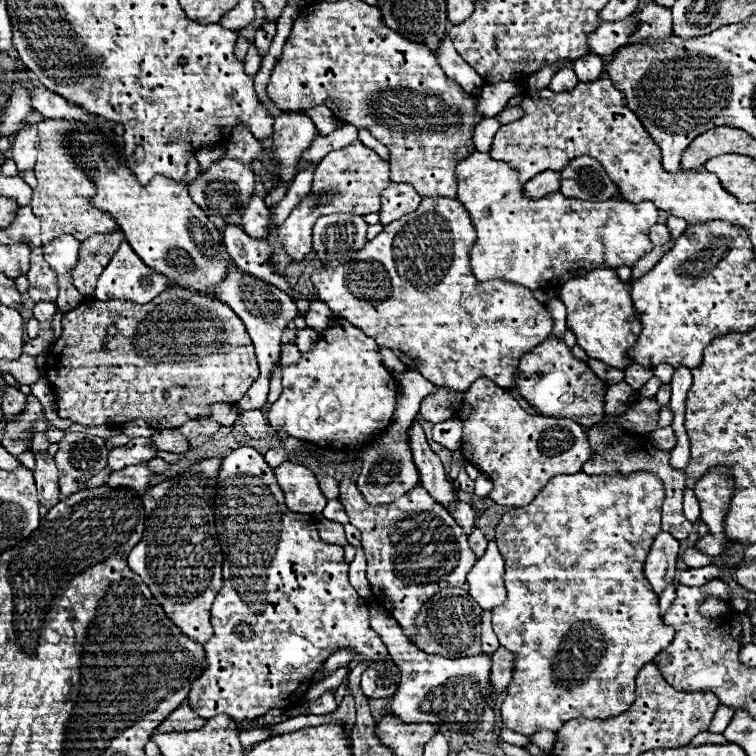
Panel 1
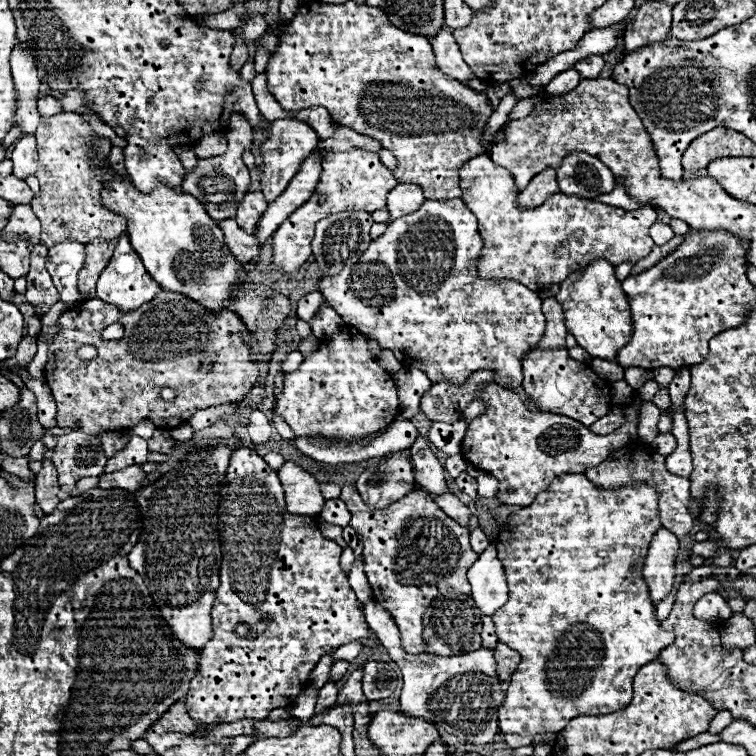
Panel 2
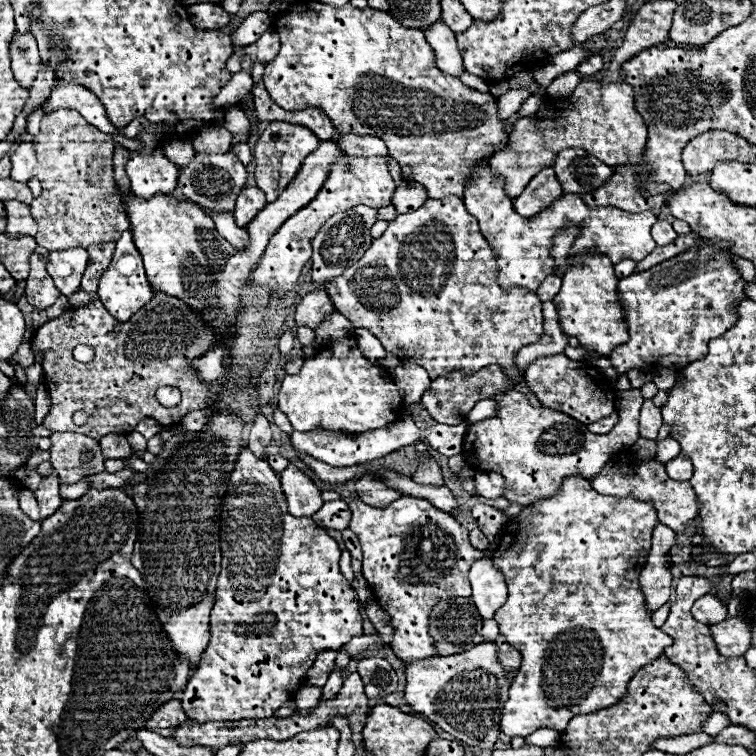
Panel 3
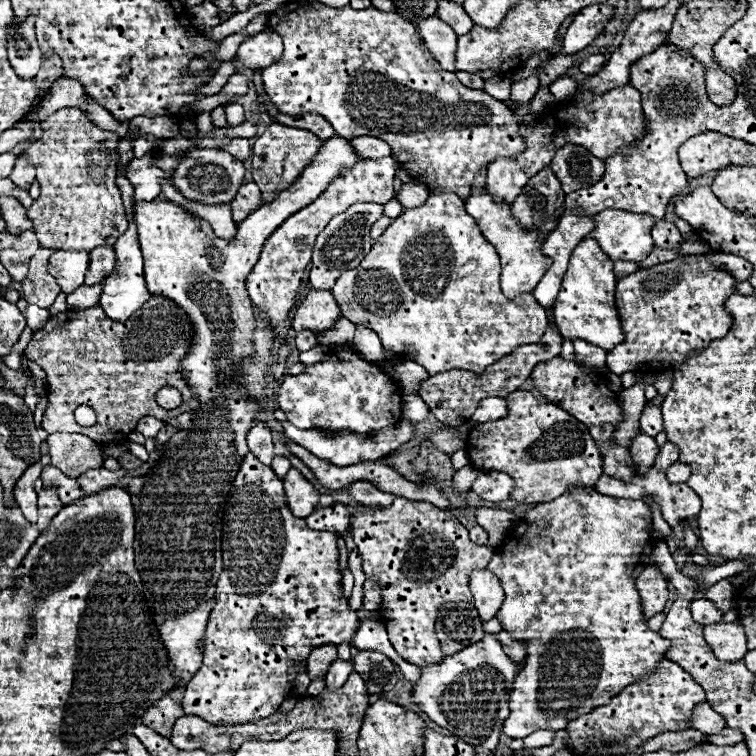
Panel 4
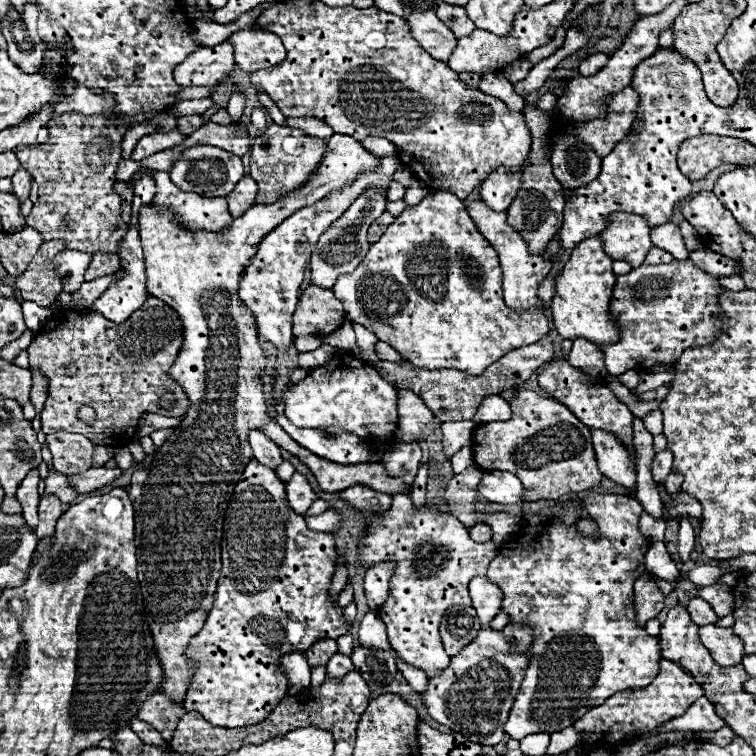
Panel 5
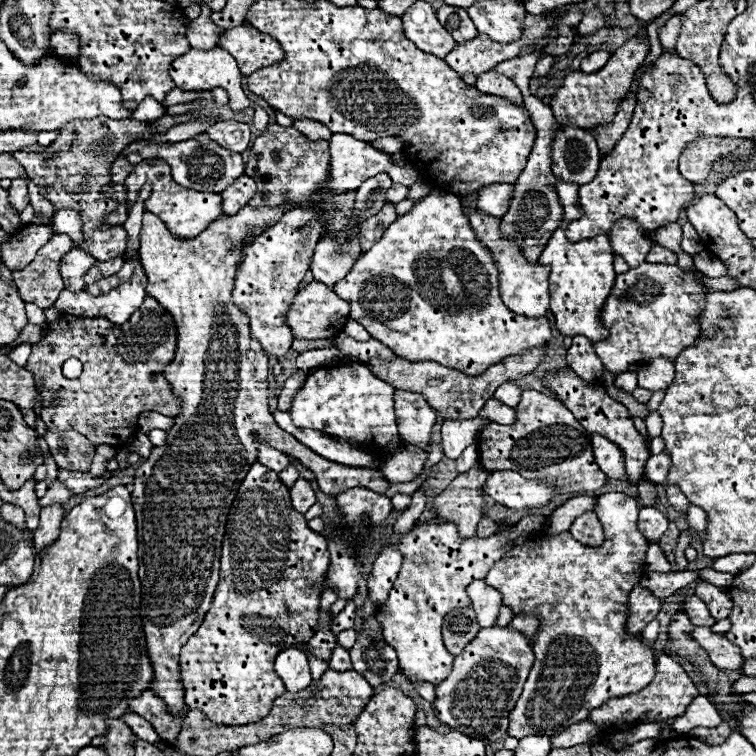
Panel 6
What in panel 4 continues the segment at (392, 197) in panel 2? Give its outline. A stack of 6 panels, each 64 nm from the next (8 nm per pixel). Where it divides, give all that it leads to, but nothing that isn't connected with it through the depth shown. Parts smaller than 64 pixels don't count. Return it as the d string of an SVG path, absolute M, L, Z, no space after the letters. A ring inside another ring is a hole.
M410 182L410 184L404 184L404 188L400 190L400 194L396 196L396 200L404 206L404 208L416 208L420 206L426 198L428 198L428 188L424 184L418 184L418 182Z

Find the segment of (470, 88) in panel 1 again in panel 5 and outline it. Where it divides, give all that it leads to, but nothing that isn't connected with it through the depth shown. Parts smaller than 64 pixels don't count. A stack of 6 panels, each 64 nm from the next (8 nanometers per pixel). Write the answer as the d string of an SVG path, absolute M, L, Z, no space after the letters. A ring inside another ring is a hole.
M414 8L410 16L406 16L412 38L436 60L448 62L452 50L456 48L456 38L448 26L444 26L432 8Z

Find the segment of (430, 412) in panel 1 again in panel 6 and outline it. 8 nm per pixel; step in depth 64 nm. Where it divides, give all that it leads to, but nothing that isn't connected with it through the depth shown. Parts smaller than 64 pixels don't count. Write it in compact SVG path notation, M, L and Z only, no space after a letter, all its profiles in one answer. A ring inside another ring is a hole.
M528 350L518 356L504 358L502 362L490 366L484 374L480 376L466 376L462 372L456 372L452 368L446 368L438 362L412 362L406 358L392 358L392 360L382 360L382 358L370 358L364 364L382 380L392 384L396 390L412 390L424 394L424 398L430 402L430 406L438 412L442 412L442 418L452 418L452 420L466 420L466 418L476 418L478 412L482 410L484 402L492 398L496 388L504 382L510 382L514 378L522 378L530 374L540 362L544 360L544 350Z

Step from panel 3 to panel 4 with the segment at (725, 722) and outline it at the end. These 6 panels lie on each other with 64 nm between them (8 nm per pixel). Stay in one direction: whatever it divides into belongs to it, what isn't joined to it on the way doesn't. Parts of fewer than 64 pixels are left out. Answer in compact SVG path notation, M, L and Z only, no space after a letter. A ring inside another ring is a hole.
M700 704L700 706L694 706L690 718L688 718L688 726L694 728L694 730L700 730L704 734L714 734L716 730L722 730L724 728L724 718L720 718L722 722L718 722L718 726L714 726L712 722L720 718L708 704Z

